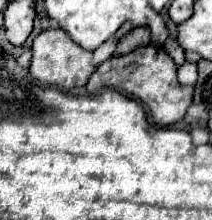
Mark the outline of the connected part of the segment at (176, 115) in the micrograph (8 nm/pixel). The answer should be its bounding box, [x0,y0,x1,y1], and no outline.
[86,44,194,126]

